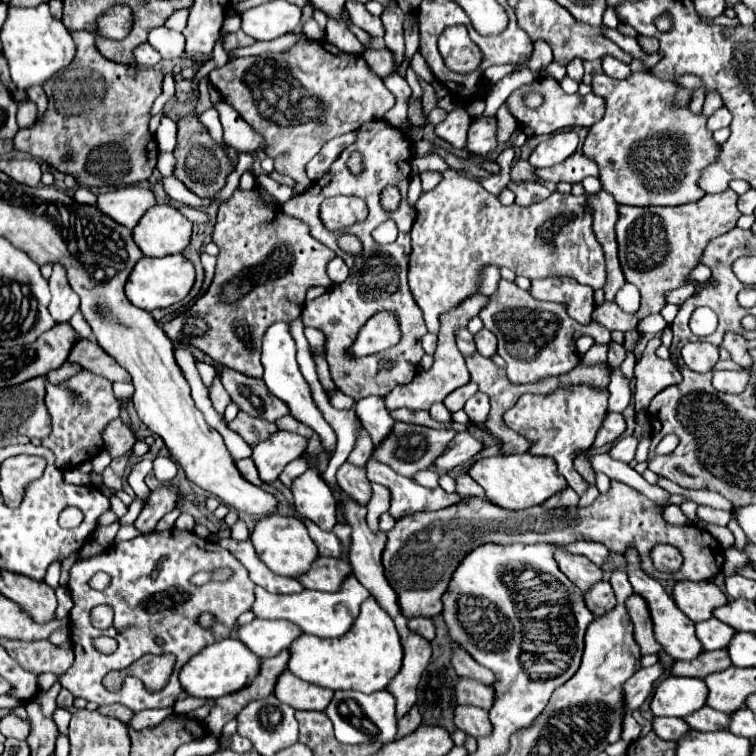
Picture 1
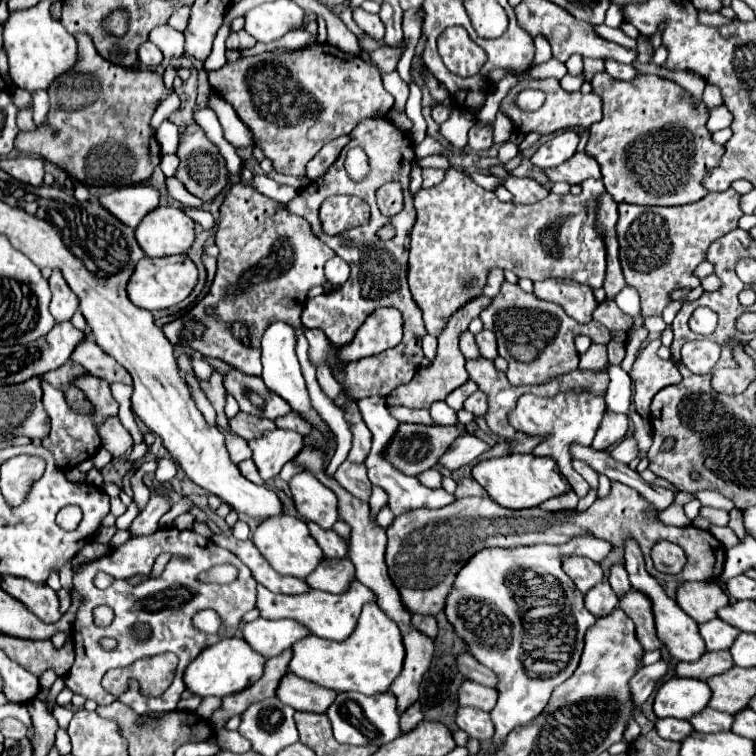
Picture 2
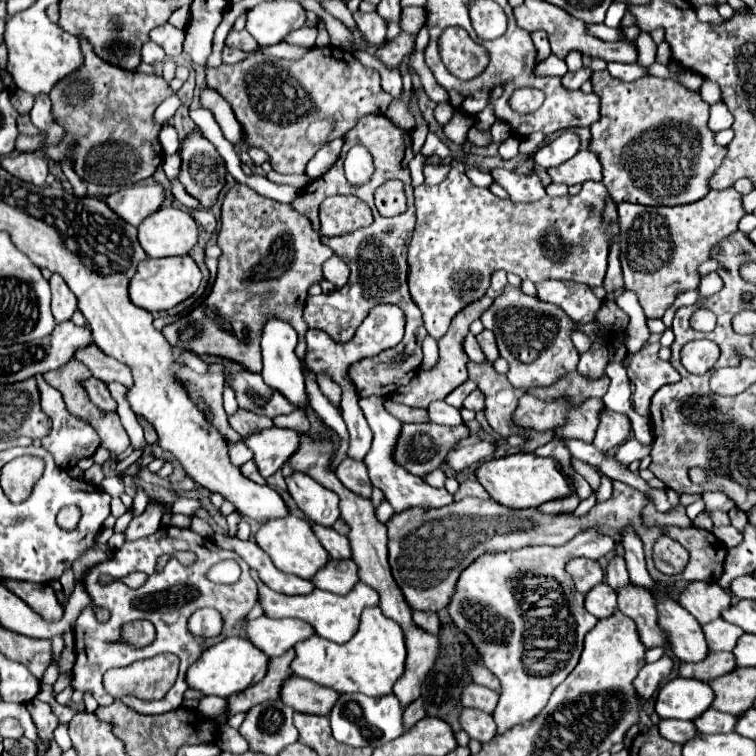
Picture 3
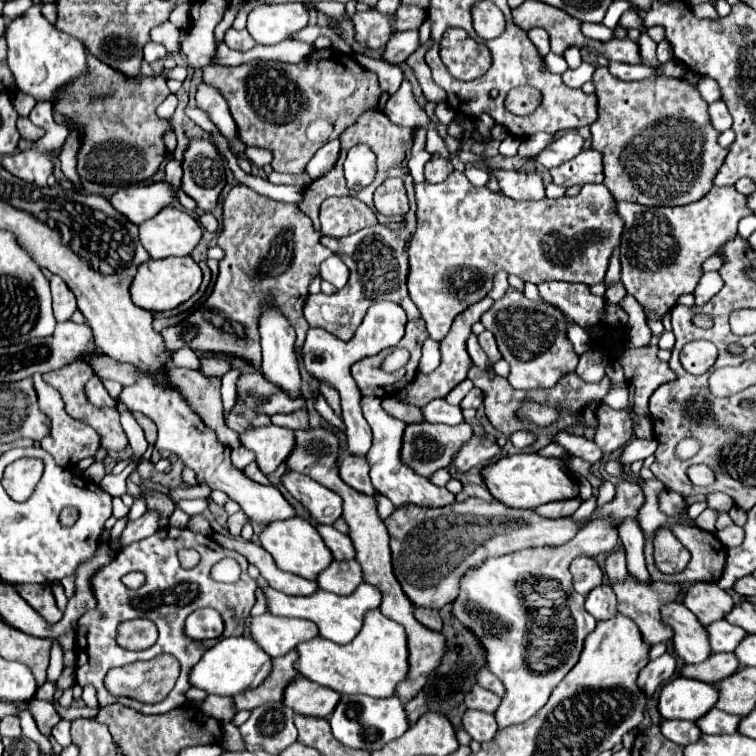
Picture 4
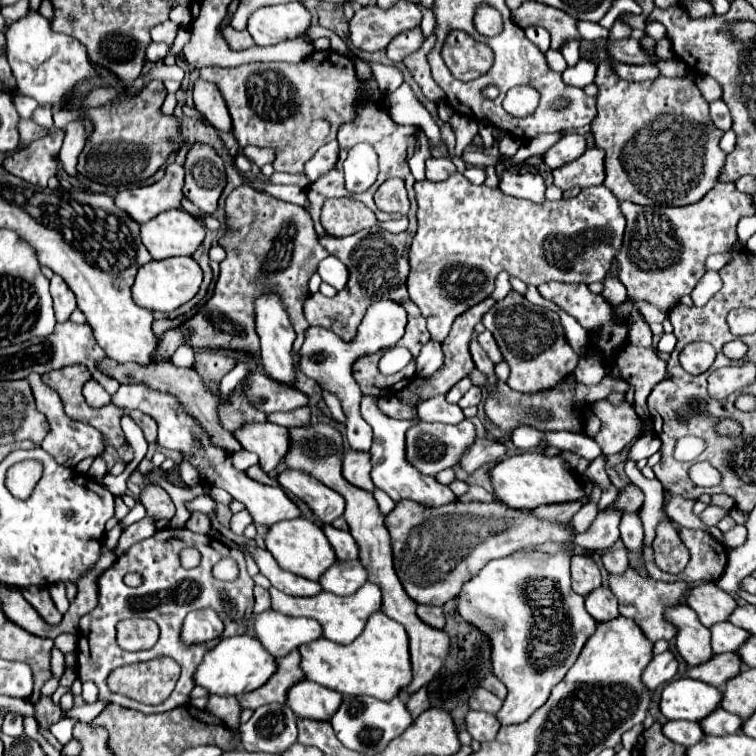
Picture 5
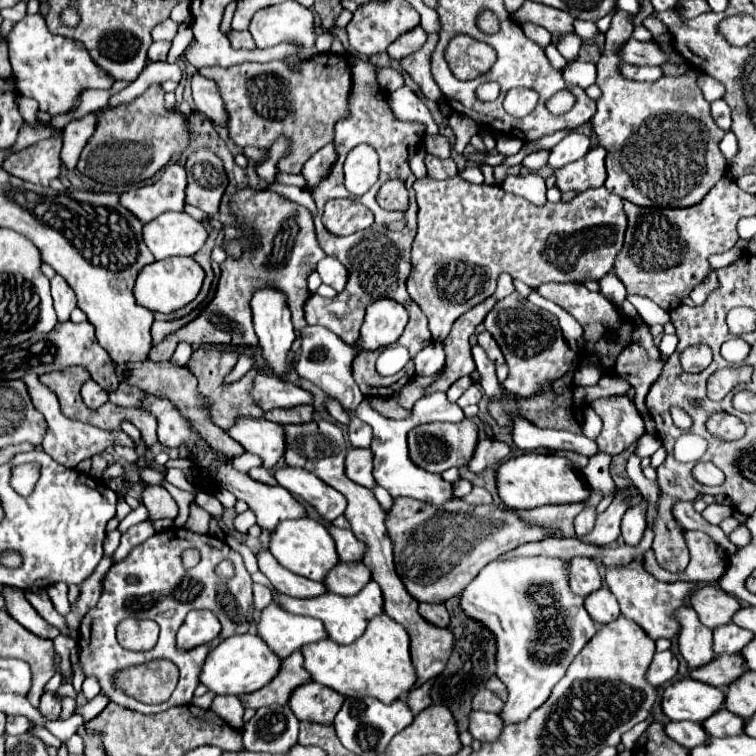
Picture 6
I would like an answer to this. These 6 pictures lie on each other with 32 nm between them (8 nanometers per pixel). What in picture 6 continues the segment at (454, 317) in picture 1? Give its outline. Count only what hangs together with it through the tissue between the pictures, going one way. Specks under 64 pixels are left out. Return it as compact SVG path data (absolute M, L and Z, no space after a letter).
M486 298L480 306L474 306L464 314L464 318L458 318L446 336L444 352L446 352L446 366L442 376L428 388L428 390L440 390L446 392L460 376L470 376L474 372L474 360L472 360L472 346L470 336L476 332L476 326L486 318L486 314L494 308L496 298Z

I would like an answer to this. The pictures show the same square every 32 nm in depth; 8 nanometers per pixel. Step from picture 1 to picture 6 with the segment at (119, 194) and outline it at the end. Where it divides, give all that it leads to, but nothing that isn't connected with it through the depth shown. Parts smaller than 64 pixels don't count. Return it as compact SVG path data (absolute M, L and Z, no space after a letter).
M170 164L164 168L164 176L158 182L124 192L120 196L120 204L124 204L142 222L150 222L168 210L182 212L186 204L184 190L186 170L178 164Z

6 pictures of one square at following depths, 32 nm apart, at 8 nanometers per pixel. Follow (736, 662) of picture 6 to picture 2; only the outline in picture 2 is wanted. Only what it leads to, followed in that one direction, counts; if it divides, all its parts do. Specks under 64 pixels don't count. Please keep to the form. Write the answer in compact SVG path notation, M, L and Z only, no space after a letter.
M706 652L700 662L680 662L676 666L676 676L708 680L712 676L724 674L734 666L730 652Z

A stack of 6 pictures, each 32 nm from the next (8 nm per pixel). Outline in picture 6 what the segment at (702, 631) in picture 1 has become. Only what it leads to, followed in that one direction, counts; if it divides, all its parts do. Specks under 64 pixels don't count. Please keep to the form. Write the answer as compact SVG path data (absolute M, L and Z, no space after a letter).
M728 624L722 628L714 630L714 652L720 654L740 654L742 648L754 638L752 632L736 626L736 624Z

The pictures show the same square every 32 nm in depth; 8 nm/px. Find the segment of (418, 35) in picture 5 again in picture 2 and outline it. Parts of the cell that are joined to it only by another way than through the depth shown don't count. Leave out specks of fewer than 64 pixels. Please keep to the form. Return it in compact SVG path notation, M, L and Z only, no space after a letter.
M402 40L400 46L382 46L374 52L370 52L370 58L376 62L380 72L392 72L398 66L398 60L402 58L406 50L406 40Z

